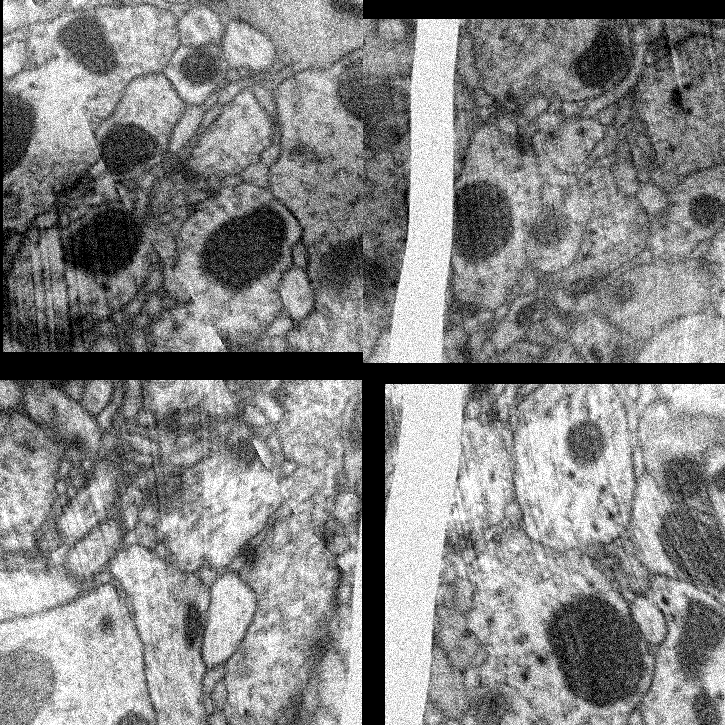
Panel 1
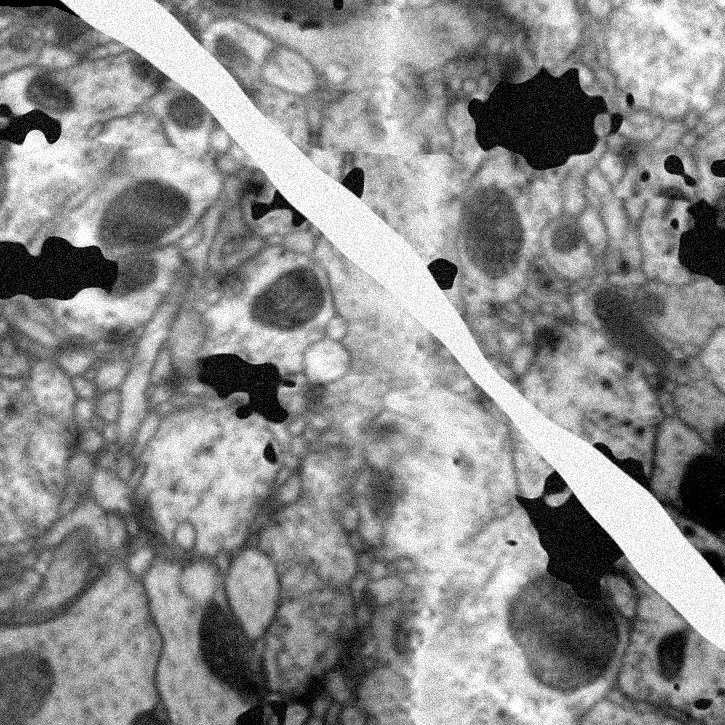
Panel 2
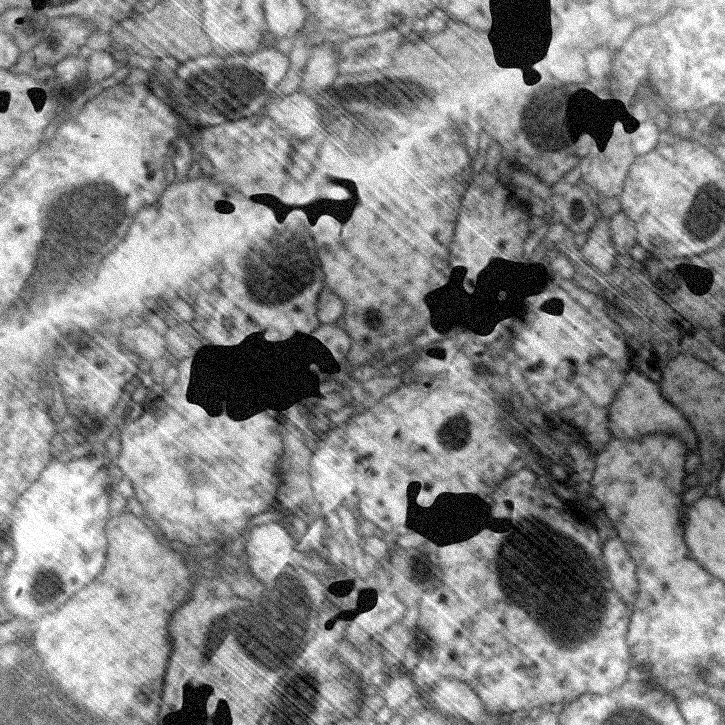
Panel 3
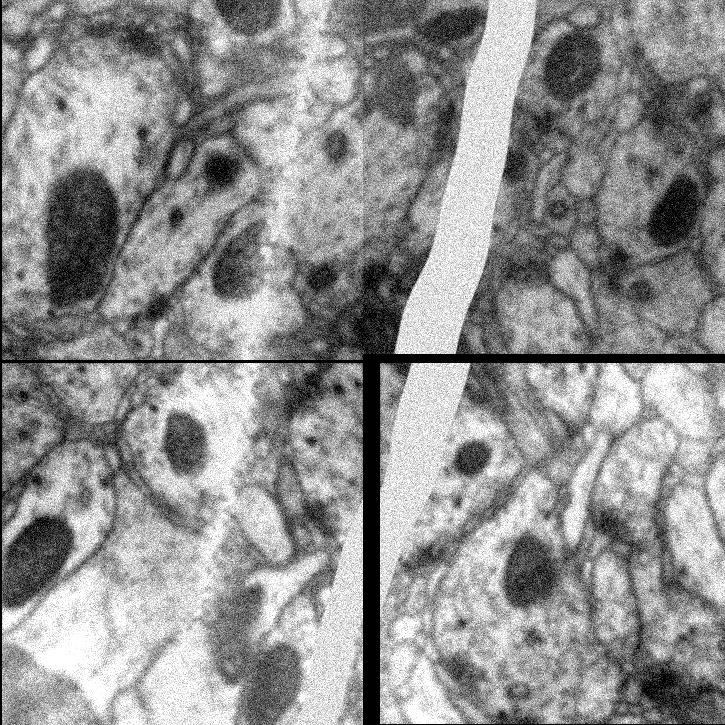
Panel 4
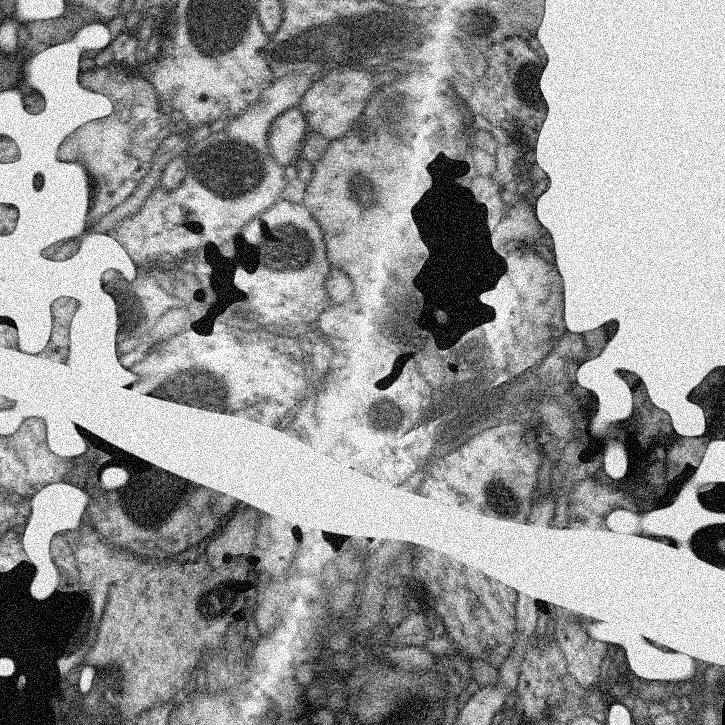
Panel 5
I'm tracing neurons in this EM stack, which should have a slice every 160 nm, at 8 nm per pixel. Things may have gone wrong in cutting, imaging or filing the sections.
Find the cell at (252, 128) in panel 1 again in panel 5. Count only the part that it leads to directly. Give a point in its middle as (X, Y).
(290, 132)

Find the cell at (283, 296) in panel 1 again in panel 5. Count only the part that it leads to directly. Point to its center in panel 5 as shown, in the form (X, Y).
(341, 323)

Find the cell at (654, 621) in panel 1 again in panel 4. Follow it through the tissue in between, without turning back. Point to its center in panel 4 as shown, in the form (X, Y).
(615, 608)

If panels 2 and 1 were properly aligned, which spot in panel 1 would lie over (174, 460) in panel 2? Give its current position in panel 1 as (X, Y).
(176, 488)

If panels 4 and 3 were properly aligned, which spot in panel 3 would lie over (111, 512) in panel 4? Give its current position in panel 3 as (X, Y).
(107, 541)

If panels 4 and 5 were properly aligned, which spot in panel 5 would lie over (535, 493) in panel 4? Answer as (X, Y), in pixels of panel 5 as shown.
(505, 451)

